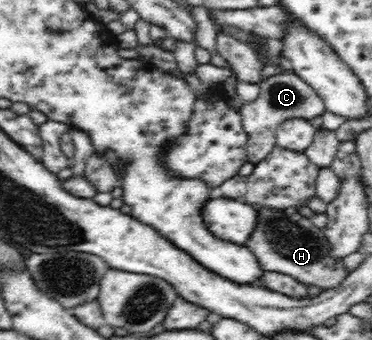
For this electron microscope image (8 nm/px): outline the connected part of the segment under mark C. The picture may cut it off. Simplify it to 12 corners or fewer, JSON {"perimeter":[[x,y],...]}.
{"perimeter":[[292,71],[262,80],[238,110],[254,164],[274,149],[276,129],[326,113]]}

